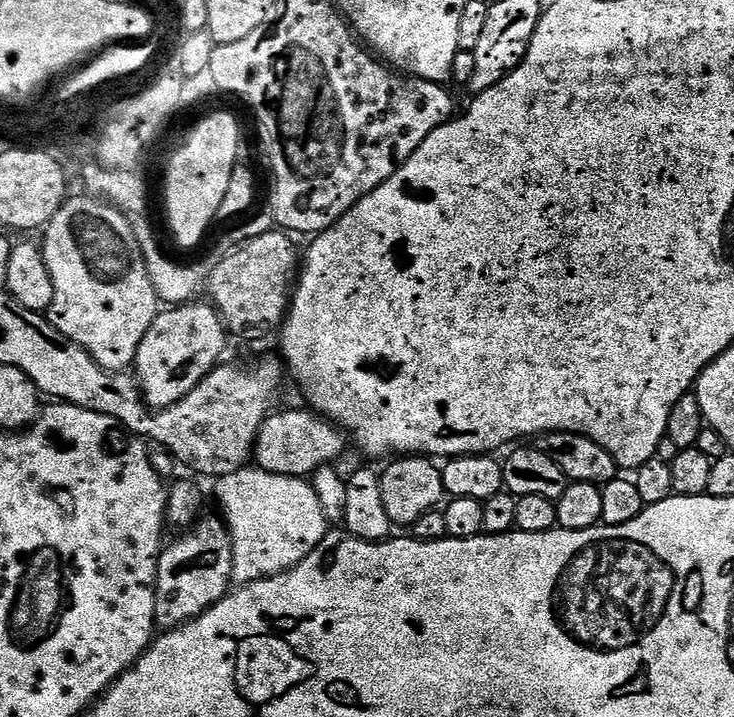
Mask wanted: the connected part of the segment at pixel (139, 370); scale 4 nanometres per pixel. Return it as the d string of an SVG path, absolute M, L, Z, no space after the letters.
M196 303L157 312L150 330L146 330L146 338L138 346L134 375L140 381L144 400L153 410L174 406L221 363L226 337L224 322L211 303Z

